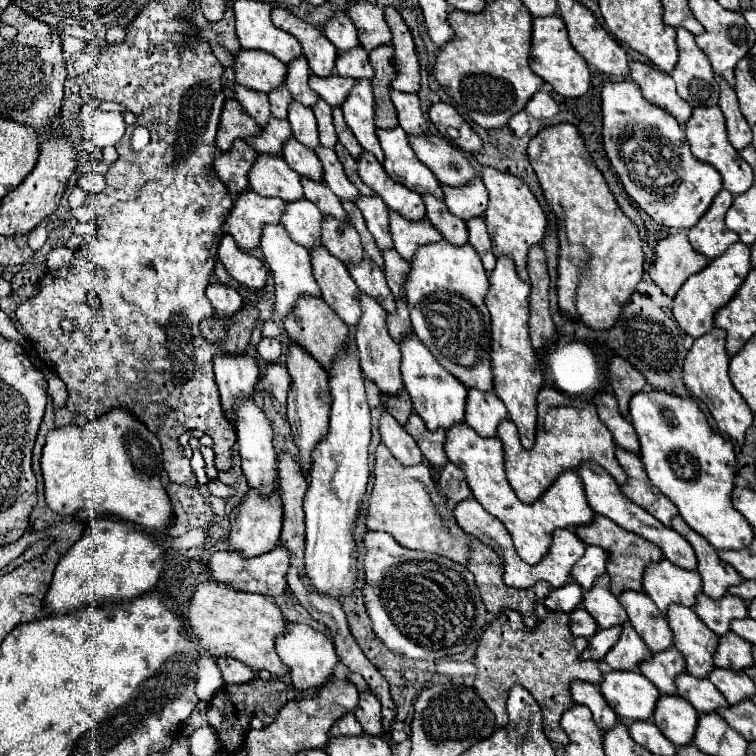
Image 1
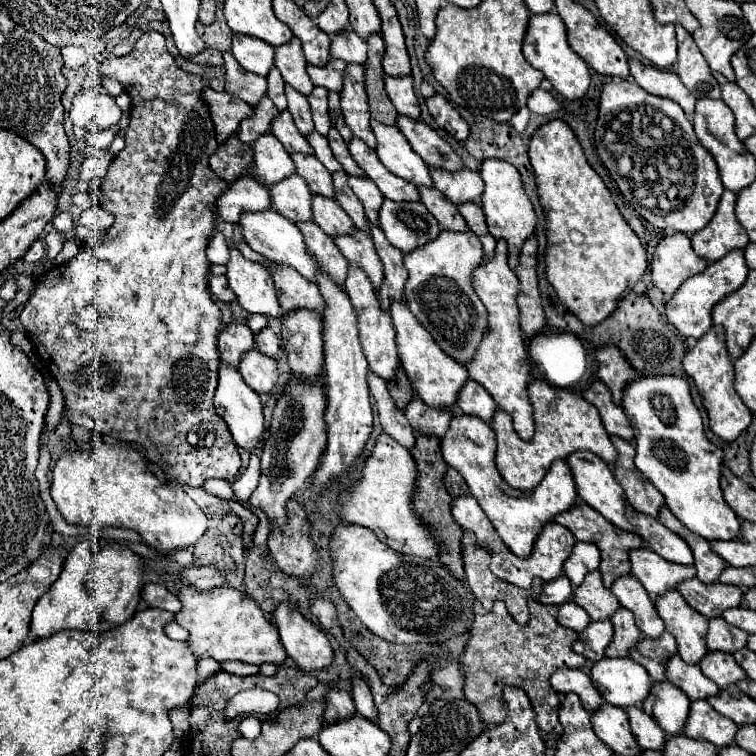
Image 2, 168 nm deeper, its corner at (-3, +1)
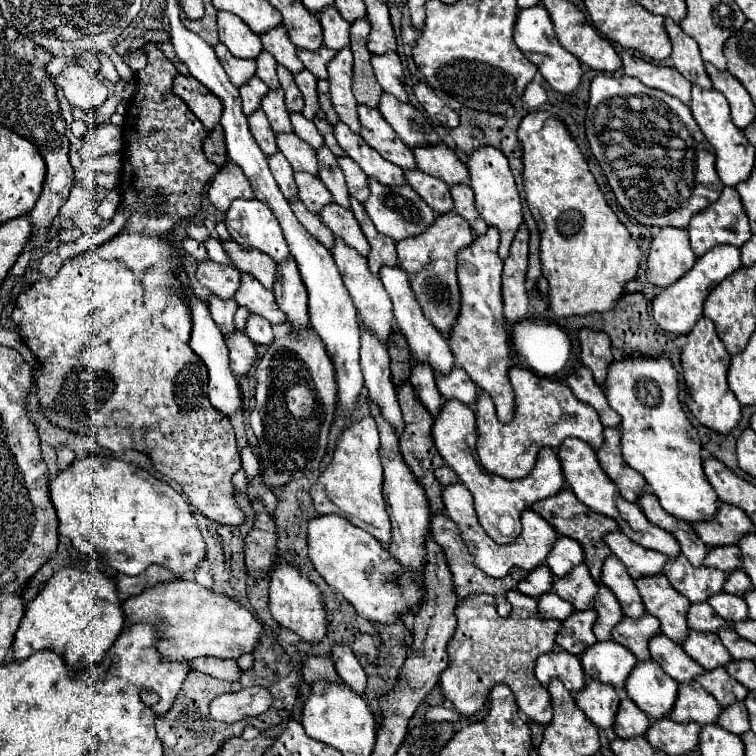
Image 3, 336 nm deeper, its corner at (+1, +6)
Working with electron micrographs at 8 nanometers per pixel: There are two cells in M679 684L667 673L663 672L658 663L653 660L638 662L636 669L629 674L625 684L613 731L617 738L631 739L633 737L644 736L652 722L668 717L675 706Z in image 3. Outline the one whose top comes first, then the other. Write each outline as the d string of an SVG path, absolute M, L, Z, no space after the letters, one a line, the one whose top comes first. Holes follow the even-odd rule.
M653 660L638 662L629 674L623 693L650 717L652 722L668 717L675 706L679 684Z
M621 695L618 713L613 726L617 738L631 739L644 736L651 724L650 717L637 707L635 702L629 699L629 696Z

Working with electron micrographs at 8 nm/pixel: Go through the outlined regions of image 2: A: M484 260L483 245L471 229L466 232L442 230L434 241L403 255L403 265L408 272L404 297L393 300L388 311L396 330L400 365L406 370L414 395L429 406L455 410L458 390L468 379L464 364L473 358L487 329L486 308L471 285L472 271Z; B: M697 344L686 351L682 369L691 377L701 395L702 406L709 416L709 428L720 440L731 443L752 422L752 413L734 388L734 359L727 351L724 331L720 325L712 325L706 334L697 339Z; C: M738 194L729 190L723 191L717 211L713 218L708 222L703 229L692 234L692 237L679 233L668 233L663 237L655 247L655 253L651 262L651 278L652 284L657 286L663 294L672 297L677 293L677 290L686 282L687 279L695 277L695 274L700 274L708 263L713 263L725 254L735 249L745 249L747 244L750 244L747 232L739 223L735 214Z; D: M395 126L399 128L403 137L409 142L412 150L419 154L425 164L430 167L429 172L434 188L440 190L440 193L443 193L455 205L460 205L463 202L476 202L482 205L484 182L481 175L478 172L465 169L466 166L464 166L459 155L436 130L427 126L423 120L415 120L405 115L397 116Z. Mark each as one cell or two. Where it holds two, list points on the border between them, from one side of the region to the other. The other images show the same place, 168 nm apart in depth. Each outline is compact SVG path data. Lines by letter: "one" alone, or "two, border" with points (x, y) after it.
A: two, border (404, 298), (410, 312), (432, 339), (446, 353), (463, 365)
B: one
C: two, border (690, 237), (692, 249), (708, 262)
D: two, border (430, 167), (445, 167), (451, 171), (464, 169)

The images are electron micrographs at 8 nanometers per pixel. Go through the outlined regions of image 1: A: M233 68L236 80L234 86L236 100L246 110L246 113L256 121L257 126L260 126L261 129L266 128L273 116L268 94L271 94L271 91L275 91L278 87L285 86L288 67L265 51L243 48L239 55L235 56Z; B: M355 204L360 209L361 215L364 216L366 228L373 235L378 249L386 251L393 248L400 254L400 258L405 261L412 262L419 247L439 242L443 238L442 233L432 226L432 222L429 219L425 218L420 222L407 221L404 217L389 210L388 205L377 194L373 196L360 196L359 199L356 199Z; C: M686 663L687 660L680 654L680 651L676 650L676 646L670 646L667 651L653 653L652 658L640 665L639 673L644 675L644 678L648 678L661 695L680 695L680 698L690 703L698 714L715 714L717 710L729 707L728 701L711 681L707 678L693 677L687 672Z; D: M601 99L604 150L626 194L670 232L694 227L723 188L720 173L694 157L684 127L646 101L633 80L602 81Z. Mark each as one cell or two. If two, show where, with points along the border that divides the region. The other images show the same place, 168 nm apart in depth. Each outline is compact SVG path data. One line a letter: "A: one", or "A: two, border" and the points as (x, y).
A: two, border (236, 83), (246, 86), (251, 90), (267, 94)
B: two, border (389, 210), (389, 231), (393, 247)
C: two, border (687, 672), (682, 673), (674, 681), (677, 694)
D: one

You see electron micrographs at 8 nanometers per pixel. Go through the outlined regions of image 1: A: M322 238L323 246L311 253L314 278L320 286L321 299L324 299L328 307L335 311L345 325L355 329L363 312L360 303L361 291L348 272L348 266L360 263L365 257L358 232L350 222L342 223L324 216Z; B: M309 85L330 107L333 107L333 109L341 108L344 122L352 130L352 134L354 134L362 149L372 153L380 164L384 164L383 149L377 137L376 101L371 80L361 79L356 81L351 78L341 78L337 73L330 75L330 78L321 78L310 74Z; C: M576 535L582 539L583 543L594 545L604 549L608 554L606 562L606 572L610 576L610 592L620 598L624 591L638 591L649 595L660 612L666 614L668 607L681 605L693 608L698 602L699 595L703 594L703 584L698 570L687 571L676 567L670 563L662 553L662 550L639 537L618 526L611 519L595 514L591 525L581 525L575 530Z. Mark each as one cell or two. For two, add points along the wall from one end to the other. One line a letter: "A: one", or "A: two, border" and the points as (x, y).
A: two, border (323, 245), (335, 256), (347, 266)
B: two, border (356, 81), (341, 104), (341, 108)
C: two, border (664, 558), (659, 562), (650, 564), (644, 570), (641, 581), (643, 591)

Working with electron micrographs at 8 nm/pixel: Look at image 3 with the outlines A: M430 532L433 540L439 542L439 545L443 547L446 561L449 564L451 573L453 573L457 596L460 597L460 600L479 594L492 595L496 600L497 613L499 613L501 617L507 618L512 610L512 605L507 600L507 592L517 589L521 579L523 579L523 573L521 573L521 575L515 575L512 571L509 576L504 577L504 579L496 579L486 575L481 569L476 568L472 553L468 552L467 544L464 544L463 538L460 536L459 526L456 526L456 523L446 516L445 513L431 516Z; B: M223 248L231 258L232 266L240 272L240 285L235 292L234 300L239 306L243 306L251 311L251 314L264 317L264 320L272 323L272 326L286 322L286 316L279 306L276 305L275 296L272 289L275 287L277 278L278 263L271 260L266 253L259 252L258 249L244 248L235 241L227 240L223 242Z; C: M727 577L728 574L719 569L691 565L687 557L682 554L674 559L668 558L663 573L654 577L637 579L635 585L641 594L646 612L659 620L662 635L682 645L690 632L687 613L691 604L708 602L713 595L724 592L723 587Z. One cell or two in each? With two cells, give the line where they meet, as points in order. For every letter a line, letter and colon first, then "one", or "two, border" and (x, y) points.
A: one
B: two, border (240, 272), (248, 272), (264, 287), (271, 290)
C: two, border (663, 573), (668, 582), (691, 603)

